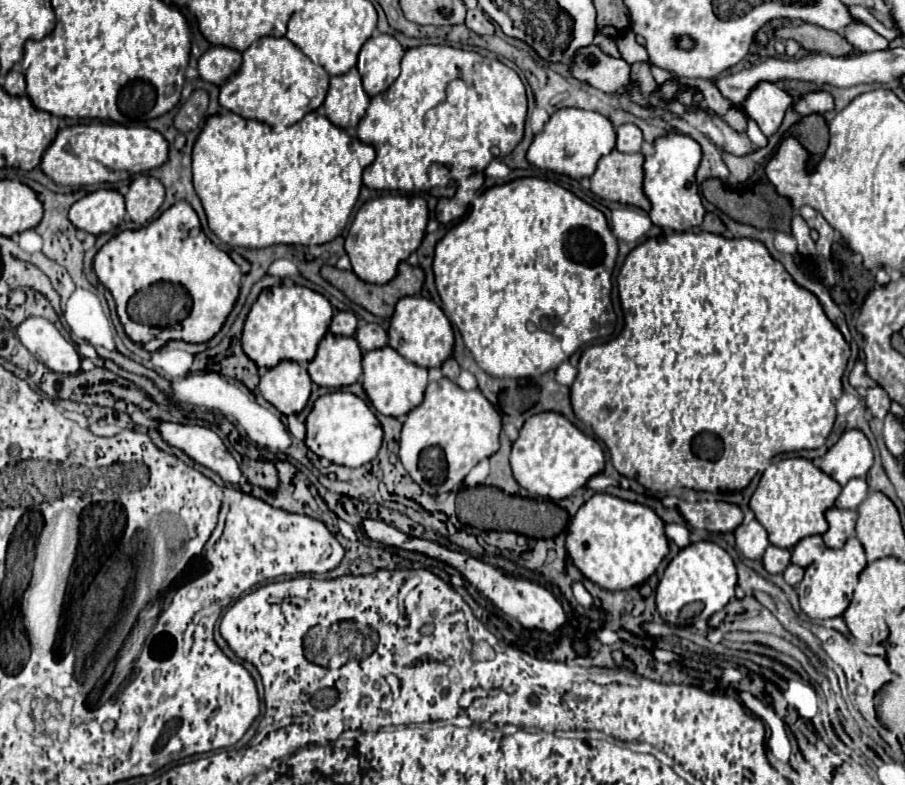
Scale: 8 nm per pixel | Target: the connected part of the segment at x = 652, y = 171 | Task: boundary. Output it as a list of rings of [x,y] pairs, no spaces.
[[[669,133],[667,137],[657,139],[655,155],[645,157],[645,195],[651,201],[649,217],[659,227],[669,227],[673,231],[687,231],[699,227],[703,223],[705,207],[701,203],[697,183],[695,183],[695,169],[701,161],[701,147],[687,135]]]

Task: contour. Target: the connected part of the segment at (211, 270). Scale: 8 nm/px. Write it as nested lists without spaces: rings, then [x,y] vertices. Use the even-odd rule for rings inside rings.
[[[177,201],[145,227],[121,231],[113,239],[109,239],[93,259],[93,271],[97,273],[99,281],[111,291],[117,305],[117,315],[127,337],[139,345],[145,345],[153,337],[159,337],[164,342],[171,339],[183,339],[189,343],[209,341],[221,329],[223,321],[233,309],[241,287],[239,265],[235,265],[225,251],[209,241],[209,237],[201,229],[197,213],[187,201]],[[157,281],[181,283],[189,291],[191,311],[181,323],[169,327],[145,327],[131,321],[125,311],[125,303],[137,291],[148,288]]]

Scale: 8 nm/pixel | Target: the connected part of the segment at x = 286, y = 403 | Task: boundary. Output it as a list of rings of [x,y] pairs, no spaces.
[[[281,361],[261,375],[259,391],[283,415],[299,413],[311,395],[307,367],[295,361]]]

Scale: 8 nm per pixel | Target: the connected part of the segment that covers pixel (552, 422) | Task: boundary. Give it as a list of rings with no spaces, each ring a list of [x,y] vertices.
[[[543,411],[529,417],[511,449],[511,469],[517,483],[521,483],[529,495],[549,497],[553,501],[565,499],[575,489],[583,487],[589,477],[603,471],[603,465],[605,455],[601,445],[555,411]]]

